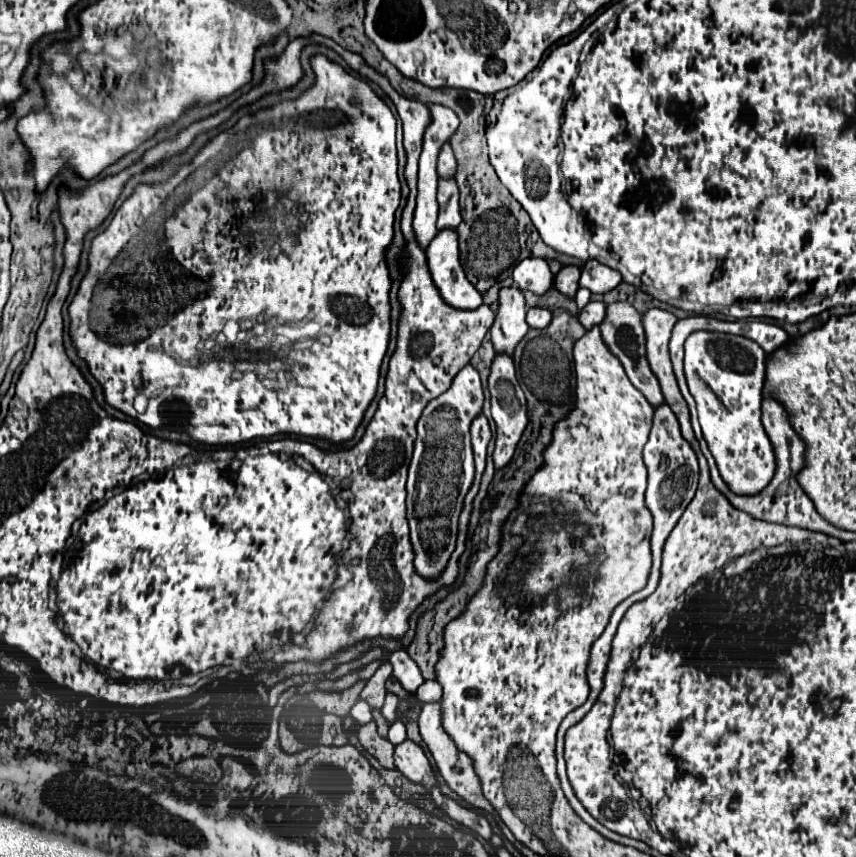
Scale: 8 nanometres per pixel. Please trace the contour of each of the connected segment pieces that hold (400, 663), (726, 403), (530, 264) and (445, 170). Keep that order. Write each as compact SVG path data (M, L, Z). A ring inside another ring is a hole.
M404 649L394 651L390 655L390 663L394 667L394 677L402 683L402 687L410 693L416 693L416 687L420 687L424 683L424 679L422 679L418 665L410 659L410 655Z
M696 331L686 339L684 373L698 405L704 439L724 483L736 495L758 495L776 473L774 447L762 427L762 387L766 353L746 337L716 331Z
M530 257L514 267L514 281L522 291L532 291L542 297L554 287L554 273L544 259Z
M448 143L442 147L440 157L438 157L438 175L442 179L448 179L448 177L456 175L456 159L454 159L454 153L452 153Z

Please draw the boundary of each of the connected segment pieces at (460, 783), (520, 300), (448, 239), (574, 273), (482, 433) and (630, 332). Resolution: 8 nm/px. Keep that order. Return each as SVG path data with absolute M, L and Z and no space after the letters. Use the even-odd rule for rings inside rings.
M424 703L422 705L422 713L420 713L420 719L418 719L418 727L420 727L420 735L424 739L424 743L428 745L432 757L436 759L436 765L438 765L438 771L440 775L444 777L444 781L448 783L448 787L460 795L466 803L470 803L472 807L476 809L482 809L482 811L492 811L494 807L488 803L488 799L482 795L482 787L480 787L480 779L474 771L474 763L472 759L460 751L456 747L456 743L452 743L452 739L446 735L444 727L442 727L442 719L440 719L440 705L438 703Z
M504 287L500 289L500 307L496 321L490 329L494 351L512 355L520 339L528 333L528 323L526 323L526 303L524 295L516 287Z
M440 231L428 245L426 259L432 281L446 305L462 311L472 311L484 303L482 295L466 279L460 265L456 231Z
M574 265L564 267L564 269L560 269L560 273L556 275L556 289L558 289L562 295L574 299L574 297L576 297L576 291L578 291L578 279L580 279L580 269L578 269L578 267L574 267Z
M482 415L480 417L480 423L478 423L478 417L474 419L476 423L476 429L472 429L472 447L474 447L474 455L476 455L476 465L478 465L478 477L480 477L480 469L482 469L482 455L486 455L486 449L488 449L488 443L490 443L490 425L488 425L488 419Z
M624 301L610 303L606 307L606 319L602 321L600 331L602 331L602 339L608 345L608 349L620 359L620 363L622 363L628 379L632 381L632 385L648 399L650 405L654 405L654 407L662 405L664 399L662 399L658 379L650 371L648 359L646 359L646 337L644 337L644 327L642 327L642 315L630 303L624 303Z

